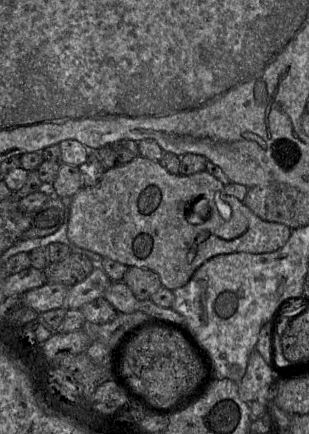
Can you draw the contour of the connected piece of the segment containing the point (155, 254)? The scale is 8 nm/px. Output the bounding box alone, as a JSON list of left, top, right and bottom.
[67,156,292,290]

